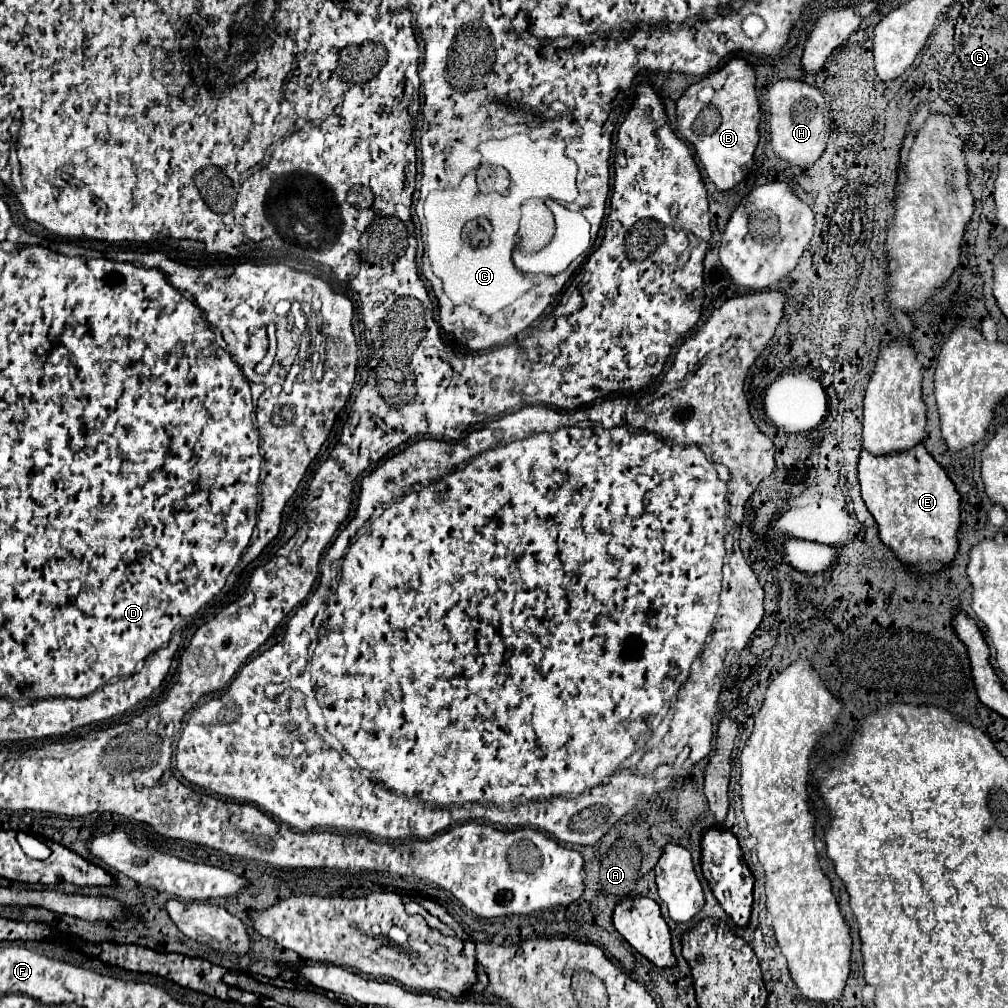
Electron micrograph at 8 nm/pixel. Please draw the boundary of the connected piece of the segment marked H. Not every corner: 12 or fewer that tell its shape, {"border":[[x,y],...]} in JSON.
{"border":[[802,80],[768,90],[776,156],[814,164],[830,136],[822,94]]}

